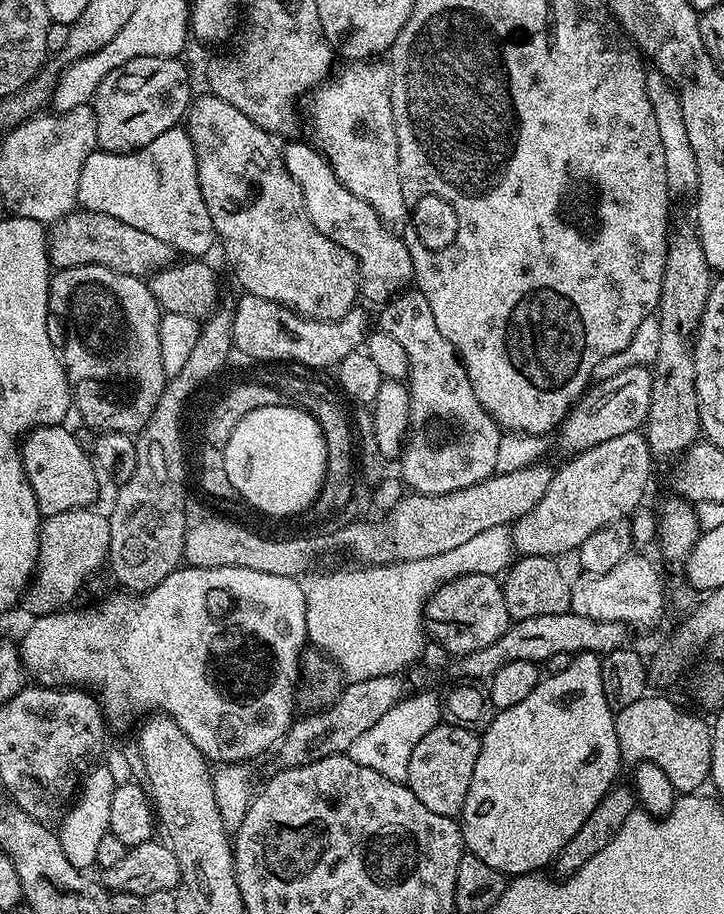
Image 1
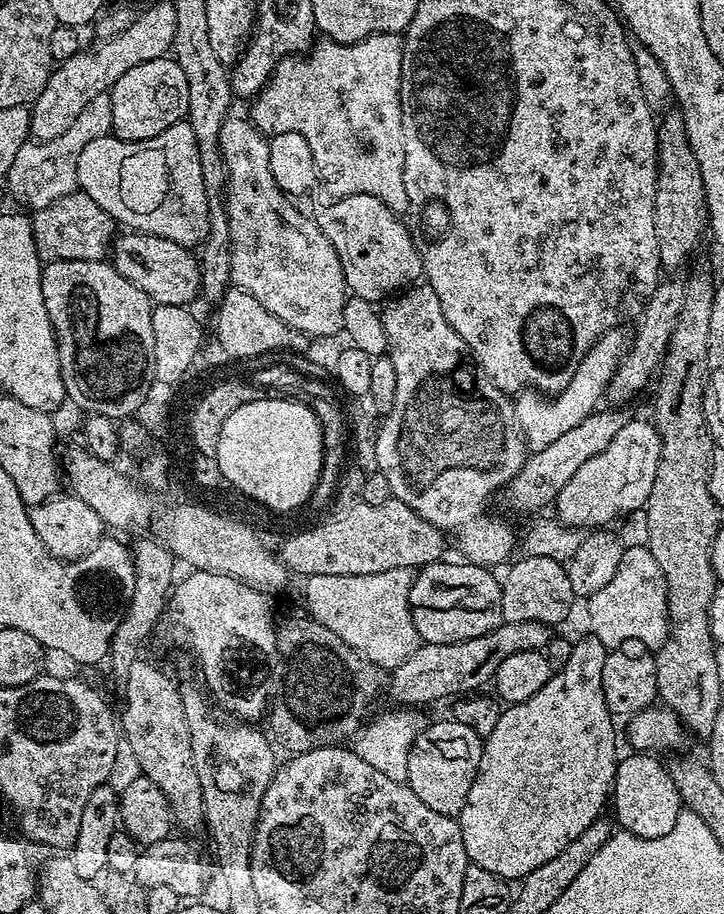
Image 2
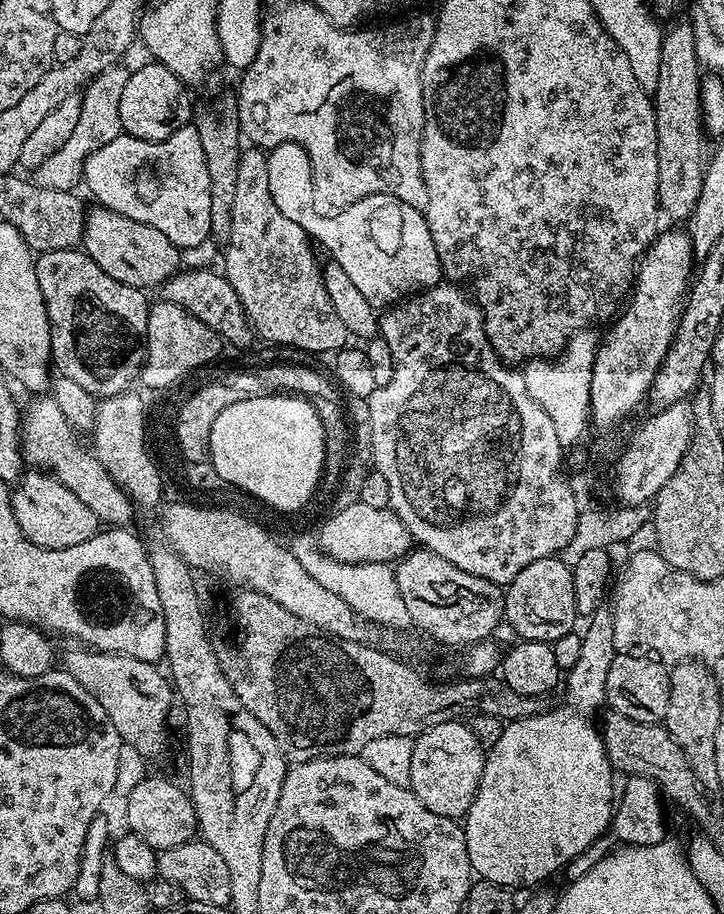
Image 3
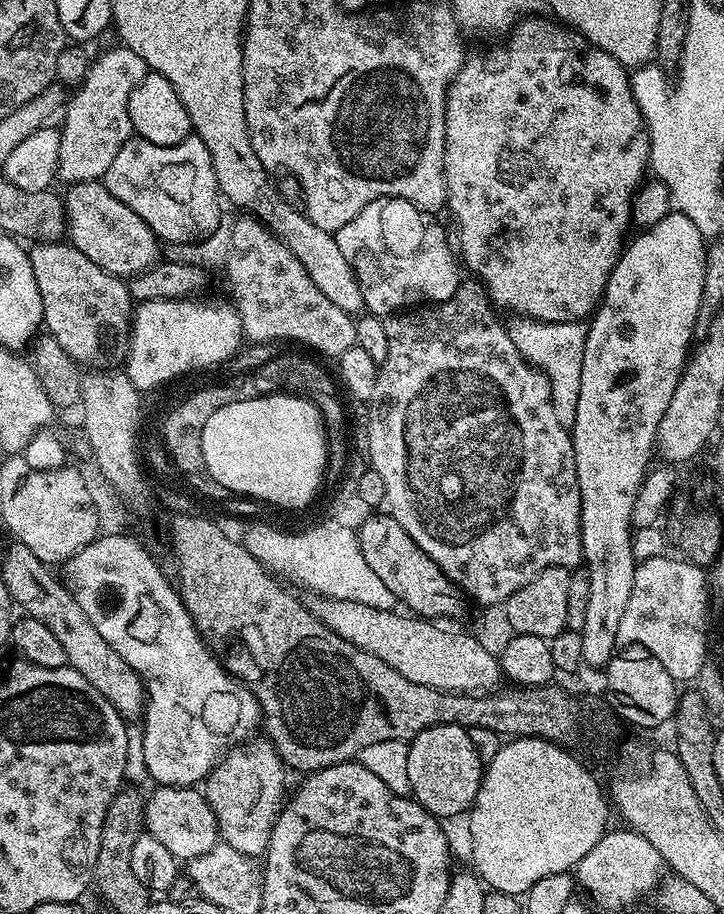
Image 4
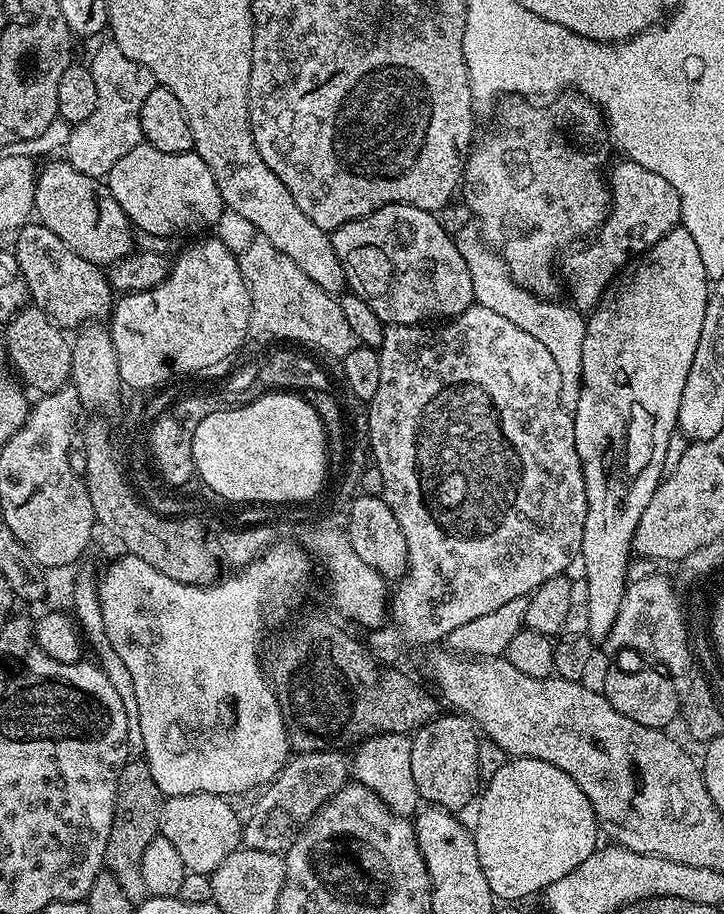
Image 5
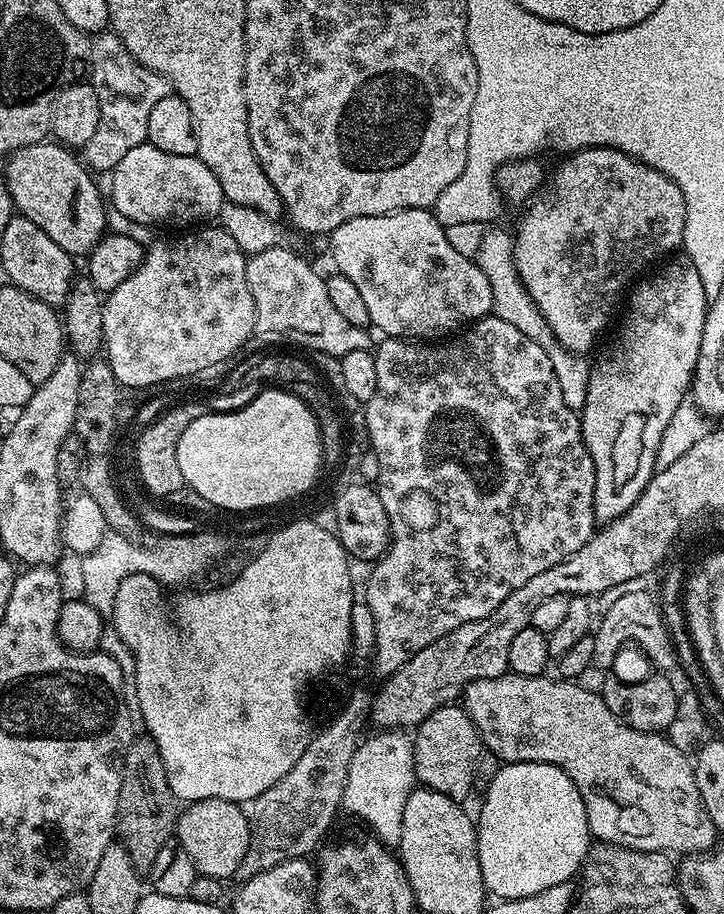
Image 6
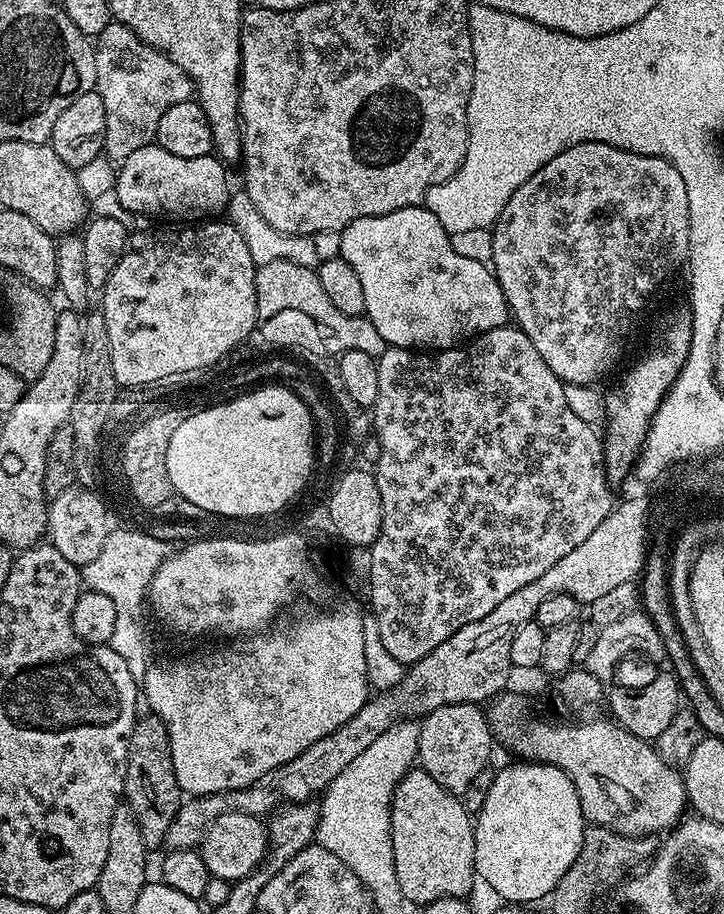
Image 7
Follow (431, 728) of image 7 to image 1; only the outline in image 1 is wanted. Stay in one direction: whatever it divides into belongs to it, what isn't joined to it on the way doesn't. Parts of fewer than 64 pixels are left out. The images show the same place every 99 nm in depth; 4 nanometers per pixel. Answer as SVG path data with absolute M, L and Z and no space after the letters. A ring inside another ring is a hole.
M440 723L418 746L414 746L414 754L410 754L410 770L408 771L408 789L426 806L426 810L434 810L434 814L442 814L453 818L464 811L466 790L470 790L470 778L474 778L474 762L478 762L480 736L465 728L453 724Z

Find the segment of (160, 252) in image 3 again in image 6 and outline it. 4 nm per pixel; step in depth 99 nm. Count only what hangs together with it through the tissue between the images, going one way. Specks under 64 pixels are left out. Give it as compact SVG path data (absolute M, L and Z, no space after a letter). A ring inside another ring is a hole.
M41 142L19 148L7 157L6 183L12 195L12 204L19 215L37 224L54 242L58 242L58 246L62 246L62 250L69 252L73 258L84 258L106 234L107 228L104 227L108 224L109 212L106 207L106 196L105 193L104 196L100 193L99 186L92 181L93 173L85 167L75 151L69 150L59 142L48 143Z

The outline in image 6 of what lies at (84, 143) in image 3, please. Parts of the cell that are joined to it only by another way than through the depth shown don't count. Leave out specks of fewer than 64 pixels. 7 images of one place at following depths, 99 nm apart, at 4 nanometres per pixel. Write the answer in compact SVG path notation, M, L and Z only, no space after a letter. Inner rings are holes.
M105 30L90 44L90 83L96 89L100 103L100 121L94 138L86 142L82 149L82 160L93 173L111 173L122 162L122 157L134 146L145 143L148 138L150 110L170 95L170 85L165 77L154 70L142 66L126 50L126 46L117 38L115 32Z

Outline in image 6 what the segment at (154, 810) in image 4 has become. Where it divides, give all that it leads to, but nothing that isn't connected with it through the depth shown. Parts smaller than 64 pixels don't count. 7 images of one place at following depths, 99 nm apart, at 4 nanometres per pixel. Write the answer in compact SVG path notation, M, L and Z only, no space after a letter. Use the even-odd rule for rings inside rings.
M194 800L185 808L188 809L177 815L174 836L186 854L190 854L190 862L194 862L197 873L223 881L227 881L228 876L235 877L252 841L249 813L232 800Z

